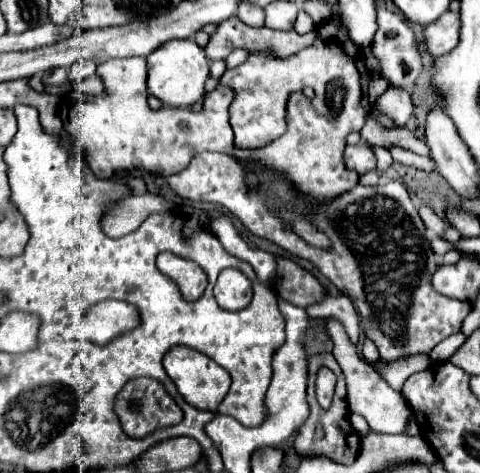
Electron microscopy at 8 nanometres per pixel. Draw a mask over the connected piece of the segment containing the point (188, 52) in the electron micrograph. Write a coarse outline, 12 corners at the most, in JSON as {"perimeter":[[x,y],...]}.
{"perimeter":[[175,39],[147,57],[151,95],[173,107],[203,97],[205,51]]}

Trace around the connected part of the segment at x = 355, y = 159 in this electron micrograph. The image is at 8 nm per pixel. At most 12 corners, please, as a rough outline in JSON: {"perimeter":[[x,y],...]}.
{"perimeter":[[363,143],[345,149],[345,167],[365,175],[375,155]]}

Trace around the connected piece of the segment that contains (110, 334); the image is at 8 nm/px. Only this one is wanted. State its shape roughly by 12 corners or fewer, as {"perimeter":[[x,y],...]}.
{"perimeter":[[107,299],[93,305],[81,329],[107,345],[139,327],[137,307]]}

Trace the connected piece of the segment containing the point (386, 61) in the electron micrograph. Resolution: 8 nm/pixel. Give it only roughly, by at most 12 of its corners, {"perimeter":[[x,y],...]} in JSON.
{"perimeter":[[377,9],[373,53],[389,85],[411,89],[421,51],[403,13]]}

